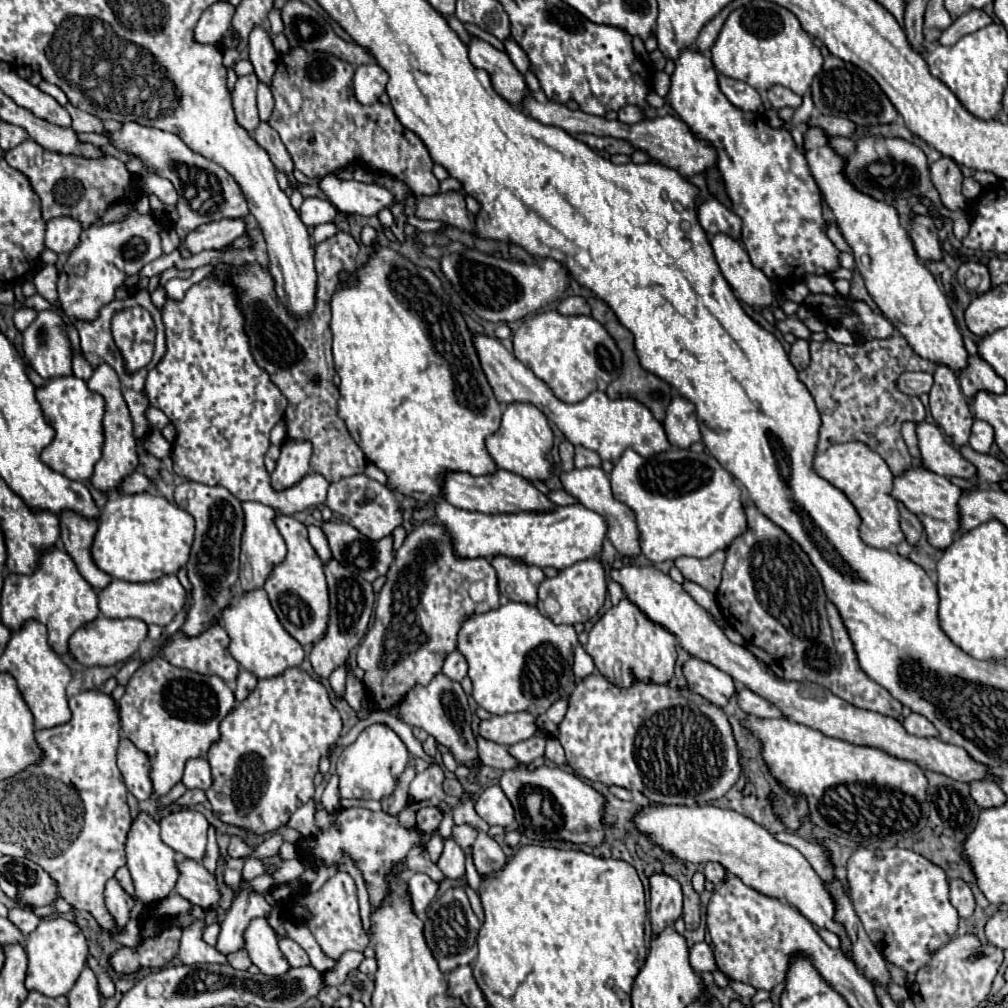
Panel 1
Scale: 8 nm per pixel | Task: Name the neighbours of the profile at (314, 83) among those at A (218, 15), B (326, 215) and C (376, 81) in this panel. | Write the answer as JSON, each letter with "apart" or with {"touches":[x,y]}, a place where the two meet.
{"A":"apart","B":"apart","C":{"touches":[355,95]}}

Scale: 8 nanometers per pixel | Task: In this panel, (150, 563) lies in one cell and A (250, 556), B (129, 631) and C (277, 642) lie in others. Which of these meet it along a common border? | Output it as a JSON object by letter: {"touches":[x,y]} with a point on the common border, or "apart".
{"A":"apart","B":"apart","C":"apart"}

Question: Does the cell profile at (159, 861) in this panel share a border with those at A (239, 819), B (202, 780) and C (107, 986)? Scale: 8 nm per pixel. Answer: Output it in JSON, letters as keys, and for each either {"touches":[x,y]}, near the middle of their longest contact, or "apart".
{"A":"apart","B":"apart","C":"apart"}

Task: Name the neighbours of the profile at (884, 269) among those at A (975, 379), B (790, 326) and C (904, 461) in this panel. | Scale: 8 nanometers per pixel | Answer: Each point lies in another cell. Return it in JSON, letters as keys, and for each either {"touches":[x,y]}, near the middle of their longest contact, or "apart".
{"A":{"touches":[965,367]},"B":"apart","C":{"touches":[913,349]}}

